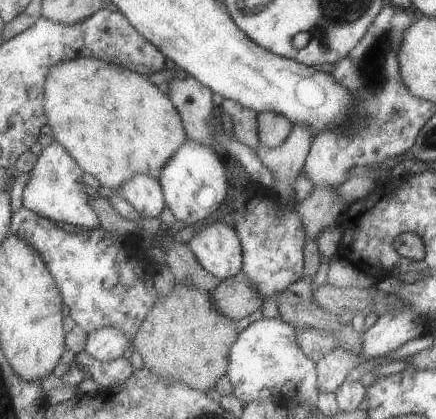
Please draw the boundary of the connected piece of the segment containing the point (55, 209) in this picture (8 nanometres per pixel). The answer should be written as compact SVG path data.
M50 143L43 148L36 166L31 170L30 181L24 187L23 206L56 223L72 223L85 230L100 227L98 214L90 207L89 196L84 191L84 173L60 143Z

